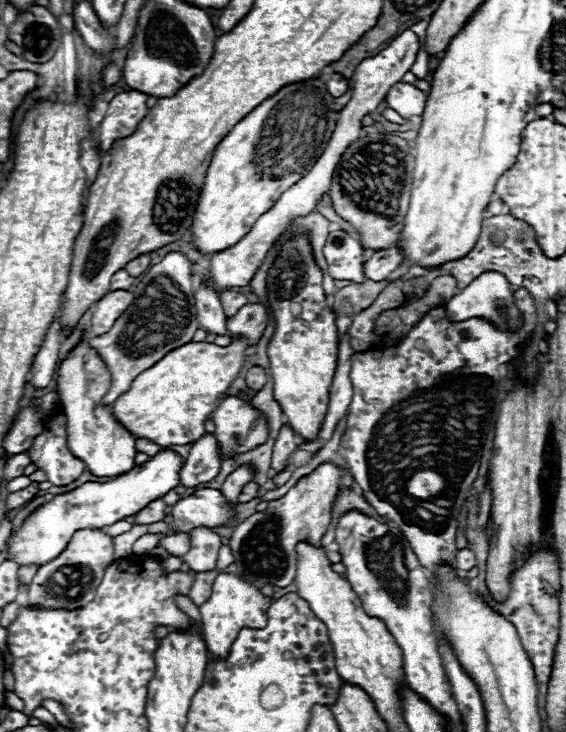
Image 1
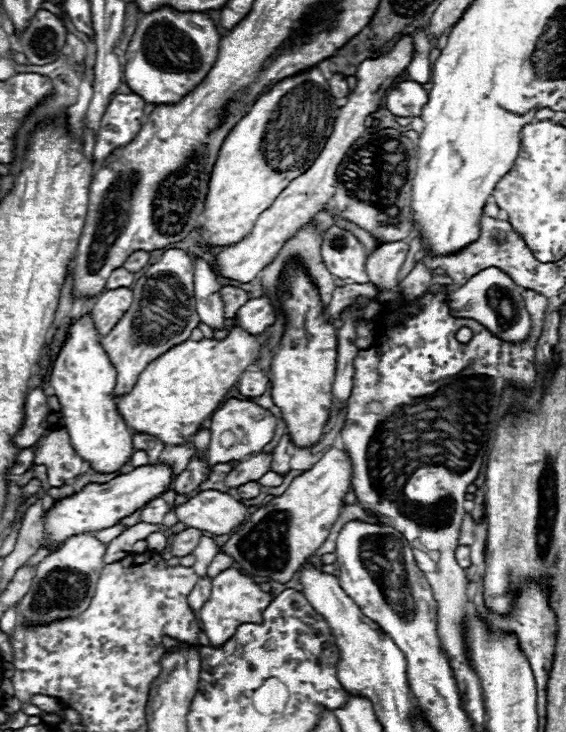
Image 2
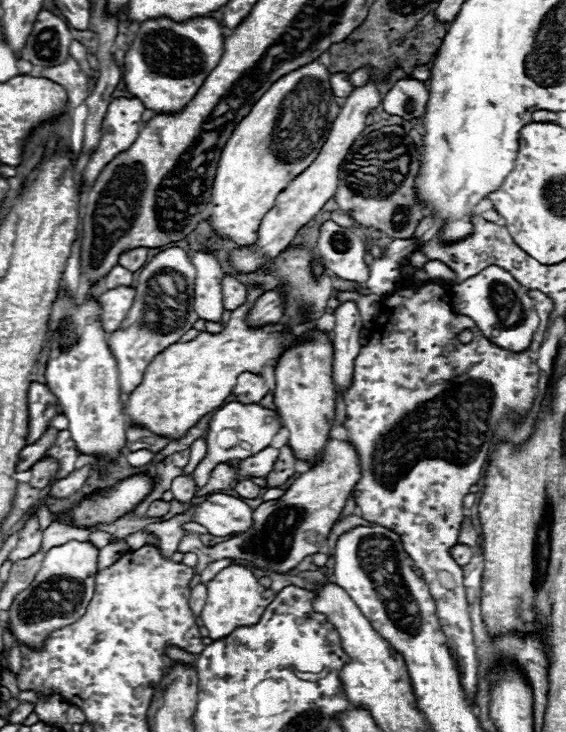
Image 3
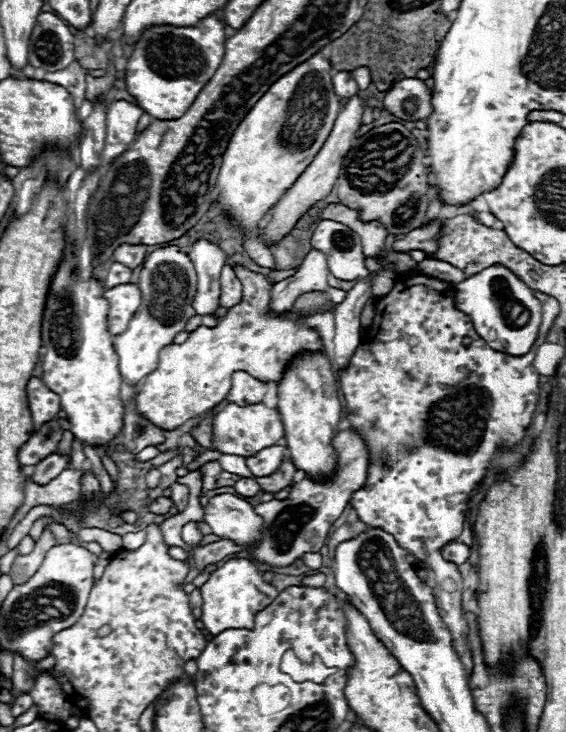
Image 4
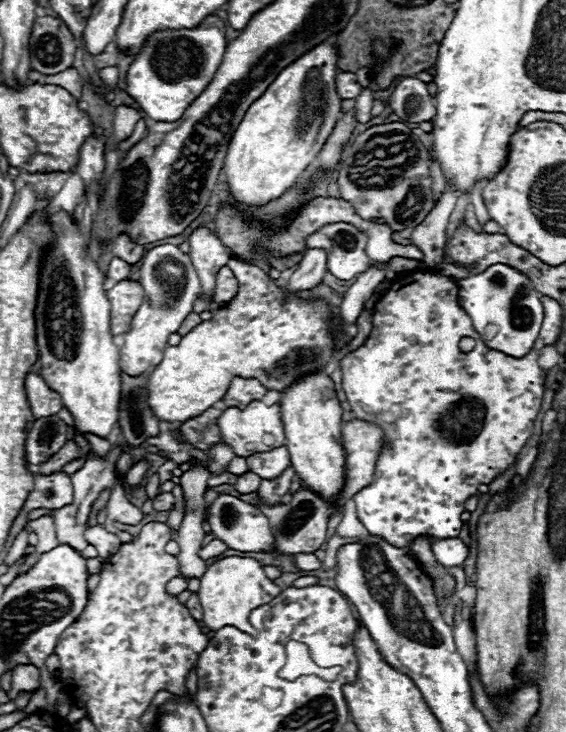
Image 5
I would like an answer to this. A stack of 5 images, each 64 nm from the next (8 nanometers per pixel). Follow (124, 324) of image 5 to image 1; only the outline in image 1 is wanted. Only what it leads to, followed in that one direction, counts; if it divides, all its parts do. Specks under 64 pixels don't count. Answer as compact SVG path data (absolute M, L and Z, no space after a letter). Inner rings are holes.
M112 290L106 296L102 296L94 304L90 332L94 336L106 334L114 326L114 322L124 314L124 310L132 304L132 300L134 300L134 296L128 290Z

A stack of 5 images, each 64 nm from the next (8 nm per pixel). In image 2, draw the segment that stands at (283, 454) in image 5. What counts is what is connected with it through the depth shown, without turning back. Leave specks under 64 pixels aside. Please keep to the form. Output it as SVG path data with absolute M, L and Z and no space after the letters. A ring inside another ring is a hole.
M272 452L270 454L256 454L250 456L248 460L242 460L236 464L236 468L228 474L226 484L230 488L236 488L244 482L252 482L258 480L260 476L264 476L270 470L270 462L272 462Z

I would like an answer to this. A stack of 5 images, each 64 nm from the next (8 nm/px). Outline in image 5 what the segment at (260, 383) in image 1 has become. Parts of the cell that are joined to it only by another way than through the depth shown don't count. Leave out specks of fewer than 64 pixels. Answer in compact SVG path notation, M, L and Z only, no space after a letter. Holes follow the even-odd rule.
M232 378L230 388L226 390L222 402L226 408L238 408L244 410L250 402L260 400L266 394L266 388L256 378Z

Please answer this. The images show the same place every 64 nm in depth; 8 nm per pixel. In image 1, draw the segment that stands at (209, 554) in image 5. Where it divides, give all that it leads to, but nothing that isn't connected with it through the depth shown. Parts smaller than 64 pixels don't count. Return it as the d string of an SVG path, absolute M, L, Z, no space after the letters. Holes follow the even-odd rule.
M324 462L308 476L300 478L296 482L296 486L292 486L282 498L272 500L264 512L256 512L250 518L246 518L244 522L240 522L234 528L234 534L228 544L232 550L232 556L236 560L234 564L238 566L238 576L244 578L246 582L252 582L258 588L266 586L266 584L288 586L296 576L296 544L298 542L320 544L320 540L326 534L326 528L332 520L332 506L334 506L338 492L342 490L342 486L344 486L344 470L332 462ZM180 532L174 536L160 538L158 546L162 546L164 550L168 550L174 556L184 556L190 550L190 532Z

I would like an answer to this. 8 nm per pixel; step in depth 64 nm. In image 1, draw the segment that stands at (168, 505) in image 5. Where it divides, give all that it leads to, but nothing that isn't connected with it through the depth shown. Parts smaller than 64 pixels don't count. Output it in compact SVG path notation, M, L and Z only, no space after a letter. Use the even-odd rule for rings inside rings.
M158 498L154 502L150 502L146 508L142 508L136 518L138 518L138 524L154 524L154 522L160 522L164 520L166 516L166 504Z

